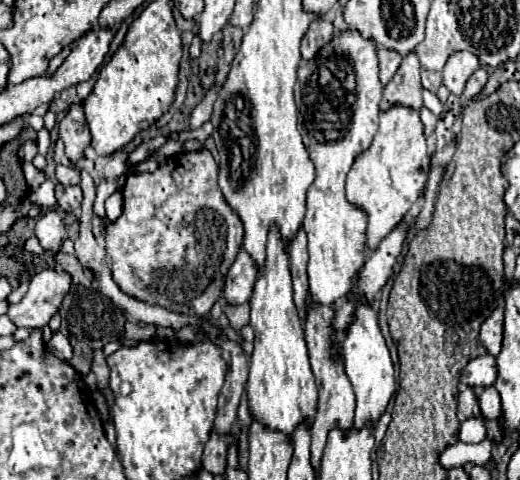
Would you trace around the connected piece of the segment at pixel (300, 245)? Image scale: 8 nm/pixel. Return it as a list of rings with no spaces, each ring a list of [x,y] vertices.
[[[303,228],[289,240],[289,258],[291,258],[291,274],[293,274],[293,290],[295,290],[295,304],[299,308],[299,316],[303,318],[303,296],[307,296],[307,234]]]

